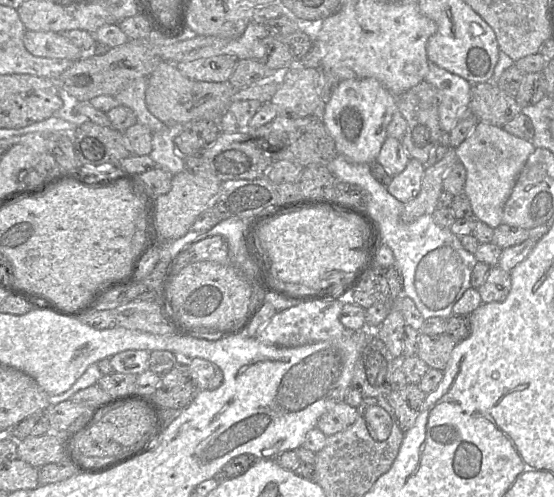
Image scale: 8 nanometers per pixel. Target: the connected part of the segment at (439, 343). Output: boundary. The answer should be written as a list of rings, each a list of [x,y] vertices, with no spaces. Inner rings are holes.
[[[419,333],[417,356],[430,368],[444,370],[458,342],[448,333],[427,335]]]

